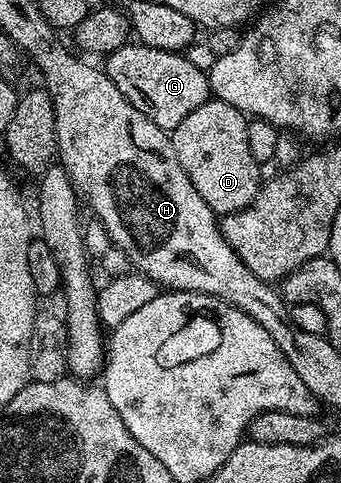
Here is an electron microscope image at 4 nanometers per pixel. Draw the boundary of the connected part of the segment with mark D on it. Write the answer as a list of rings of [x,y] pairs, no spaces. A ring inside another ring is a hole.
[[[212,97],[205,105],[193,109],[193,113],[189,113],[189,117],[185,117],[185,121],[181,121],[181,125],[170,132],[171,144],[177,153],[177,161],[181,161],[181,169],[185,169],[189,181],[193,181],[193,189],[197,189],[201,197],[205,197],[205,205],[209,205],[209,209],[213,209],[219,217],[245,209],[251,204],[253,197],[257,197],[261,186],[261,164],[255,160],[253,153],[249,153],[248,122],[248,116],[238,107]]]

